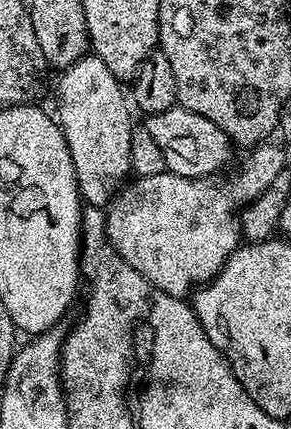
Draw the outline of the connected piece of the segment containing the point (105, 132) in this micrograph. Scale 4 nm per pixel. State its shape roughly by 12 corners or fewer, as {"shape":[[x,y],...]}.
{"shape":[[86,54],[59,82],[57,121],[79,195],[106,207],[131,171],[120,79]]}

